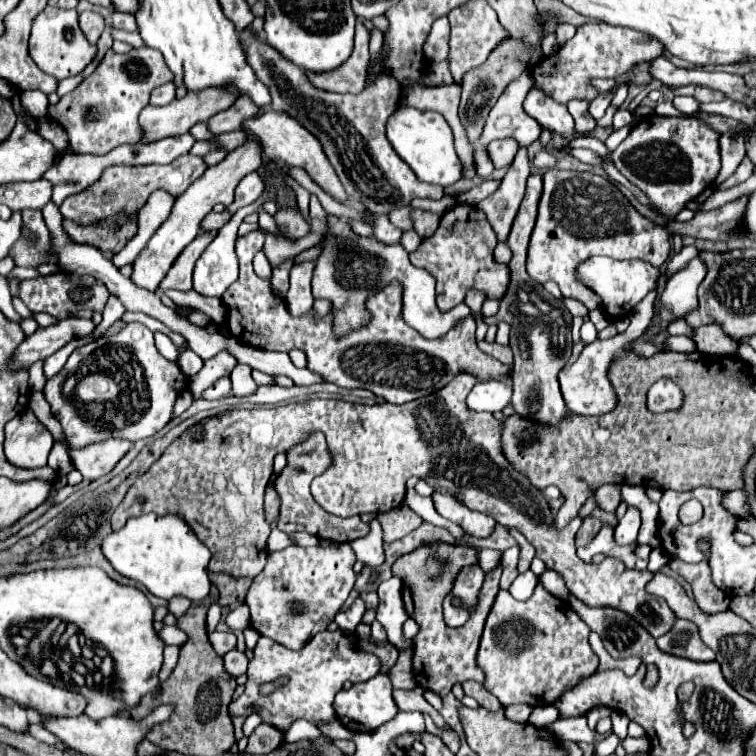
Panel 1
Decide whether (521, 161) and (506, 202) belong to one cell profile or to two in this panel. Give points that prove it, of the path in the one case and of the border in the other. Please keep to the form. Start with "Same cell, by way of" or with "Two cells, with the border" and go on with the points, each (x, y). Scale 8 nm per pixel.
Same cell, by way of (521, 184)

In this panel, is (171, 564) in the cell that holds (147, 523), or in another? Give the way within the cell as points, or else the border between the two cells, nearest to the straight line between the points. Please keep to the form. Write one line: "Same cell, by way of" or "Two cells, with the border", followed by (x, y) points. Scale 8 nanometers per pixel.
Same cell, by way of (157, 545)

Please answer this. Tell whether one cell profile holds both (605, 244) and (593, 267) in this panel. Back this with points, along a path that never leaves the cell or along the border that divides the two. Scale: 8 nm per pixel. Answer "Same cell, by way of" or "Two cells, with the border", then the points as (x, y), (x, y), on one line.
Two cells, with the border (603, 306), (600, 296), (592, 289), (584, 286), (576, 278), (576, 266), (581, 261), (595, 255), (615, 258), (616, 260), (642, 260)

